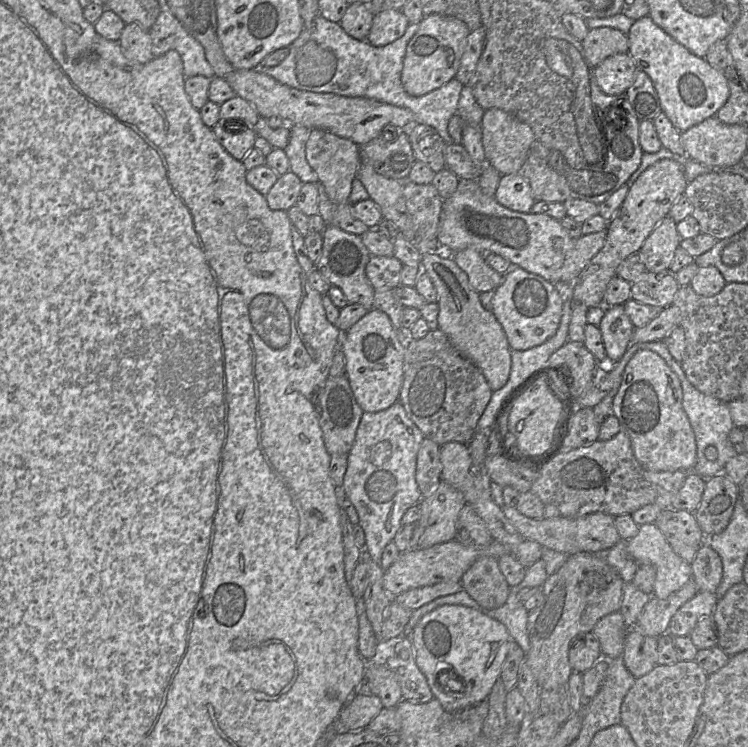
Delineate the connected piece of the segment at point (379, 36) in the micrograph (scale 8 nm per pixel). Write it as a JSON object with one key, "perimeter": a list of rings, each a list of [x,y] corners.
{"perimeter":[[[401,10],[375,13],[366,41],[373,46],[385,46],[402,37],[409,24]]]}

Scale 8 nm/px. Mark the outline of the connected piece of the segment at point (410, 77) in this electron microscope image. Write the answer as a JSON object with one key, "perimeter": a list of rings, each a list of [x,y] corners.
{"perimeter":[[[439,14],[424,16],[406,48],[401,74],[405,91],[420,97],[455,78],[469,33],[467,25],[457,18]]]}

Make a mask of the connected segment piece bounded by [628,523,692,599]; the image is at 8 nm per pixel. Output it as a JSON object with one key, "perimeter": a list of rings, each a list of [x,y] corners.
{"perimeter":[[[655,523],[640,525],[638,534],[628,540],[628,552],[638,564],[651,564],[656,569],[653,597],[666,599],[692,580],[691,564],[679,557]]]}

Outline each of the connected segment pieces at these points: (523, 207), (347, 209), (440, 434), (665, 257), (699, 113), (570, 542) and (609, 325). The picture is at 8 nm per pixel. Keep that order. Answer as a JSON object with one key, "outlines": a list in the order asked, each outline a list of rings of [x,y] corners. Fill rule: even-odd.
{"outlines":[[[[521,173],[502,175],[494,197],[502,206],[521,213],[529,213],[536,202],[529,182]]],[[[316,183],[318,190],[318,214],[326,225],[334,225],[343,231],[355,235],[362,235],[370,228],[356,218],[350,202],[336,205],[329,199],[324,186]]],[[[439,328],[429,330],[421,339],[407,340],[399,402],[423,435],[439,446],[448,442],[470,443],[478,430],[478,421],[491,399],[492,392],[478,367],[463,357]]],[[[670,216],[663,218],[639,250],[646,270],[652,273],[669,271],[680,240],[675,221]]],[[[649,15],[637,19],[627,34],[629,55],[633,58],[637,70],[645,72],[651,79],[665,113],[672,125],[683,132],[700,123],[704,119],[715,116],[729,97],[729,87],[726,76],[712,67],[704,58],[692,54],[687,48],[674,40],[662,28],[657,26]]],[[[504,505],[503,513],[524,539],[540,543],[544,548],[568,555],[580,552],[596,553],[613,547],[621,537],[616,529],[615,517],[603,512],[595,512],[578,518],[558,516],[533,519],[521,514],[515,507]]],[[[623,305],[608,306],[599,324],[608,363],[618,362],[632,343],[635,327]]]]}

